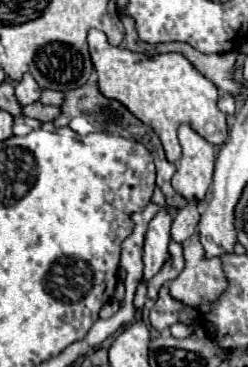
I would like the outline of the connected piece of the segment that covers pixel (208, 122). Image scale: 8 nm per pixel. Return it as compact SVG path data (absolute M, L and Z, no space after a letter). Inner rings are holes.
M98 29L88 33L92 65L98 73L98 87L108 99L116 99L132 111L144 125L150 125L160 137L168 161L176 163L180 159L178 127L180 123L190 123L192 129L202 135L212 145L222 145L228 137L226 115L218 109L218 89L206 79L184 55L166 53L148 57L144 53L134 53L130 49L114 47L108 43L106 35Z

